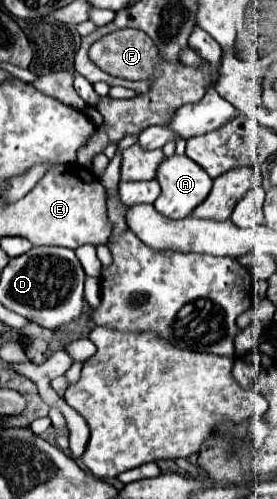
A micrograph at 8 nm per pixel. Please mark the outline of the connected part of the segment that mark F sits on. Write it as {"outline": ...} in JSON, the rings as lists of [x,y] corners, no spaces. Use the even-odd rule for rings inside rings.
{"outline":[[[124,28],[126,32],[112,32],[110,36],[94,42],[90,46],[90,60],[98,66],[104,68],[104,72],[118,76],[118,78],[132,78],[132,80],[150,80],[150,92],[148,94],[140,94],[132,100],[116,100],[110,96],[100,98],[98,102],[98,112],[104,116],[104,128],[98,128],[92,138],[78,150],[78,158],[76,162],[82,166],[92,166],[92,160],[96,154],[100,154],[108,144],[122,140],[128,134],[138,134],[142,132],[146,126],[152,124],[166,124],[170,120],[170,116],[184,104],[196,104],[198,100],[202,100],[206,86],[212,84],[216,80],[216,70],[206,64],[204,68],[194,68],[194,66],[184,66],[180,62],[162,62],[158,58],[158,50],[152,44],[152,40],[138,30],[132,28]]]}

